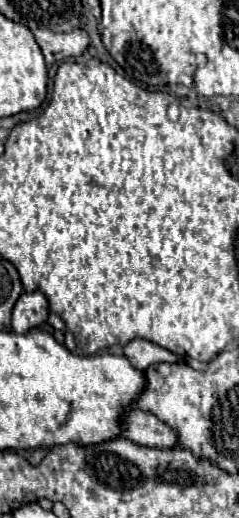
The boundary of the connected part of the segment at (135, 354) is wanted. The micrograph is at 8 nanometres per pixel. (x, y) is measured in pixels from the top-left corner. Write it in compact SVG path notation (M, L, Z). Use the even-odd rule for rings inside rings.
M133 339L131 343L127 343L123 347L123 355L131 361L133 367L145 371L149 365L153 365L155 361L167 361L167 363L183 363L179 355L147 341L147 339Z

